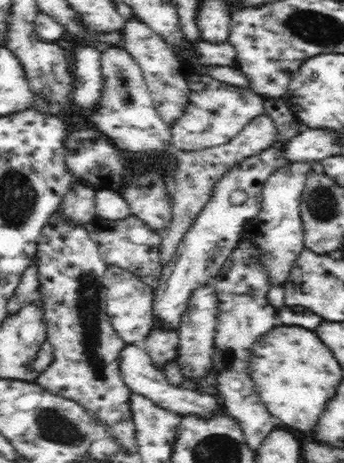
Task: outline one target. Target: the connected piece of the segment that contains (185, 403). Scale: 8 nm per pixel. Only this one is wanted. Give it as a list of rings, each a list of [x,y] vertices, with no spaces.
[[[127,344],[127,347],[121,351],[119,366],[122,380],[132,393],[144,395],[159,407],[175,412],[181,417],[188,416],[189,414],[209,417],[221,410],[225,410],[224,406],[219,401],[219,398],[215,395],[201,393],[196,389],[187,389],[169,383],[163,371],[153,366],[153,361],[143,349],[142,344]]]

